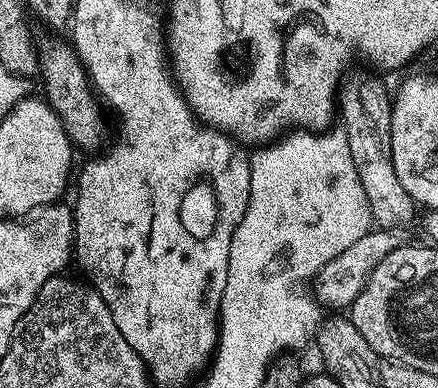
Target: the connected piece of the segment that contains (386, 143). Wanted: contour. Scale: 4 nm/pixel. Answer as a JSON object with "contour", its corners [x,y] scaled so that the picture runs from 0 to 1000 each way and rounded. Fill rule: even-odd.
{"contour":[[[852,186],[788,191],[767,253],[776,312],[795,348],[795,381],[804,387],[804,420],[813,420],[813,451],[831,482],[845,557],[870,588],[900,590],[927,580],[945,559],[945,515],[922,492],[895,420],[895,240]]]}

